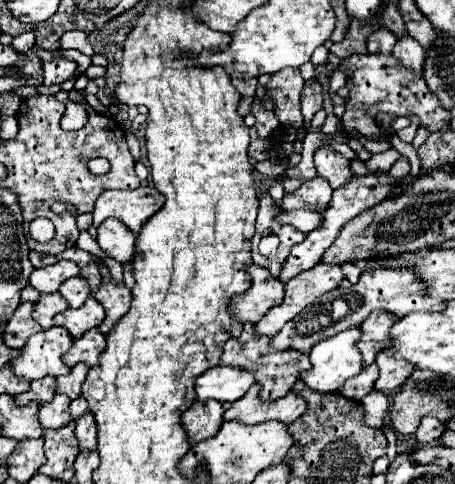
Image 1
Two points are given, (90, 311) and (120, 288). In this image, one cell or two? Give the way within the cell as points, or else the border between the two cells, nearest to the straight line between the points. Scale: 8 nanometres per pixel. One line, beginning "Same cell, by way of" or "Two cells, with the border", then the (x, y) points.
Two cells, with the border (93, 294), (100, 302), (100, 305), (106, 310), (106, 318), (98, 328)

